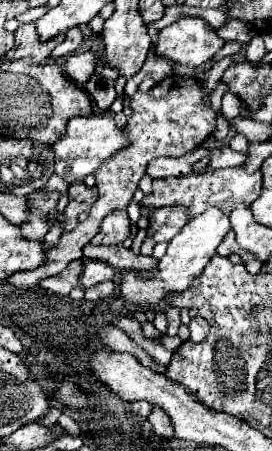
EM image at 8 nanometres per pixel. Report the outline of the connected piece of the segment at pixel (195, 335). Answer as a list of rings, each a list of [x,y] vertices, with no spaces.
[[[200,315],[192,317],[188,327],[190,327],[190,341],[194,341],[194,343],[200,343],[208,335],[208,321]]]

